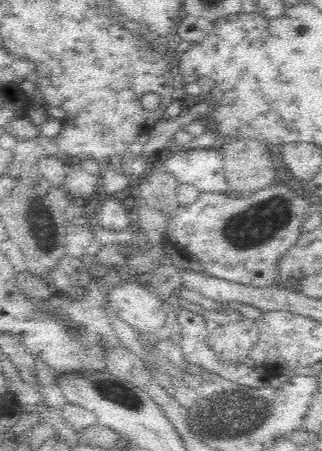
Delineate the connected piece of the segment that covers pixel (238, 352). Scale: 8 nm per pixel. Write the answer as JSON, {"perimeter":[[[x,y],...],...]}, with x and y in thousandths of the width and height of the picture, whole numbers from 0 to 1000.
{"perimeter":[[[764,705],[674,725],[665,743],[646,747],[646,769],[686,800],[755,805],[780,785],[798,752],[795,714]]]}

